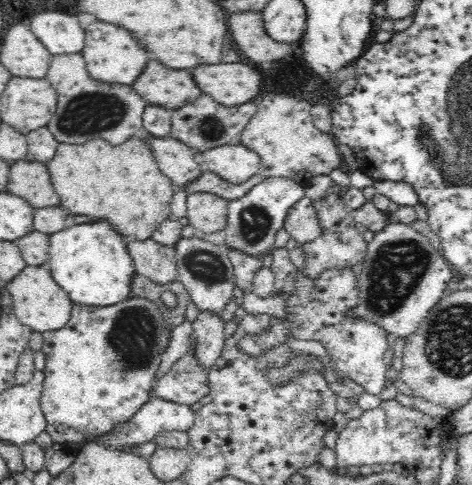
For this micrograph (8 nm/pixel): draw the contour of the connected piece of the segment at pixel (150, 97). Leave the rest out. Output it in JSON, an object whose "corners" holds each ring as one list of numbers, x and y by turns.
{"corners":[[154,60,148,62,131,86,146,104,172,110,197,100,203,93,190,72,164,68]]}

